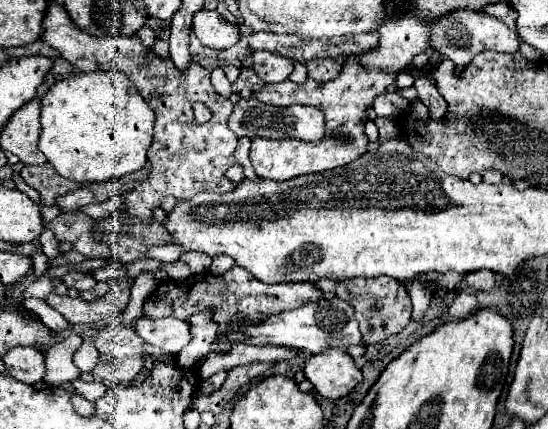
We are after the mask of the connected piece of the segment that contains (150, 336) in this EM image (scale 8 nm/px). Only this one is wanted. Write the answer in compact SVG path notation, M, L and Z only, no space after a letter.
M140 318L134 324L134 328L146 344L158 346L174 356L192 340L190 324L176 318L160 318L160 320Z

